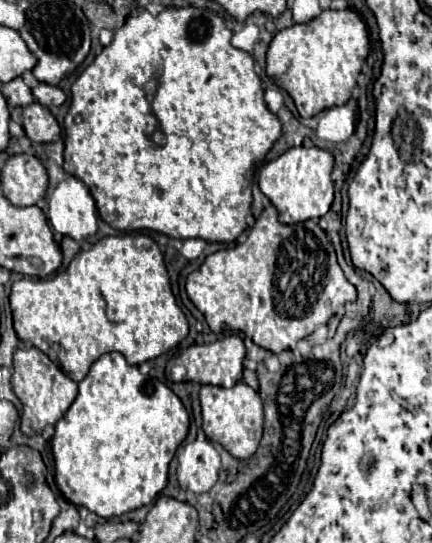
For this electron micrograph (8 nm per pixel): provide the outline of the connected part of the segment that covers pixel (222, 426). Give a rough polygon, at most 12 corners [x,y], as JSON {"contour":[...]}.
{"contour":[[201,386],[203,432],[239,460],[263,432],[259,394]]}

